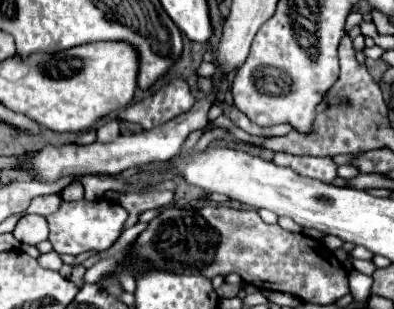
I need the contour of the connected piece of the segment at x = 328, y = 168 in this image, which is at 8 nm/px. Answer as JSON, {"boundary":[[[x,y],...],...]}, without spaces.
{"boundary":[[[274,155],[274,163],[288,167],[294,173],[310,179],[336,179],[336,165],[330,157],[296,157],[296,155]]]}

